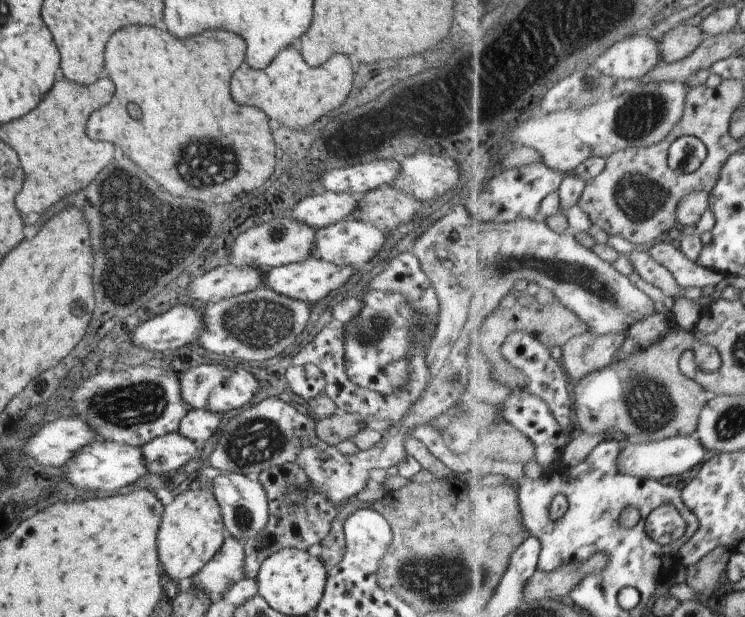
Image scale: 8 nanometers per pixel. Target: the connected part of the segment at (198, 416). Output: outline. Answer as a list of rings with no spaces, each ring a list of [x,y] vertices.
[[[190,409],[179,422],[178,432],[189,439],[206,442],[216,431],[220,430],[219,413],[208,409]]]

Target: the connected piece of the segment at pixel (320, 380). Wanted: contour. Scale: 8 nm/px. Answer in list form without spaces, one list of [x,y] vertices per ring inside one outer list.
[[[306,363],[302,366],[290,365],[285,377],[290,388],[306,401],[325,394],[327,380],[318,365],[312,363]]]

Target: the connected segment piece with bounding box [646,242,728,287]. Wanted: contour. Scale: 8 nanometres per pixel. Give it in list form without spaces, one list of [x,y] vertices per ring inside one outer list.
[[[663,242],[655,244],[651,249],[646,249],[646,251],[648,251],[660,264],[663,264],[666,268],[669,268],[675,274],[678,282],[683,287],[704,287],[710,286],[710,284],[717,287],[728,276],[726,273],[706,268],[700,263],[690,260],[690,258],[688,258],[688,256],[680,250],[680,245],[678,242]]]

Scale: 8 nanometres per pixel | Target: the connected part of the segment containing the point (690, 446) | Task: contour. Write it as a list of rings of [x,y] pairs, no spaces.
[[[697,434],[680,435],[663,441],[636,443],[635,445],[627,442],[619,463],[621,471],[627,475],[660,480],[665,476],[684,474],[688,470],[694,470],[696,466],[701,468],[708,462],[706,456],[708,456],[708,449]]]

